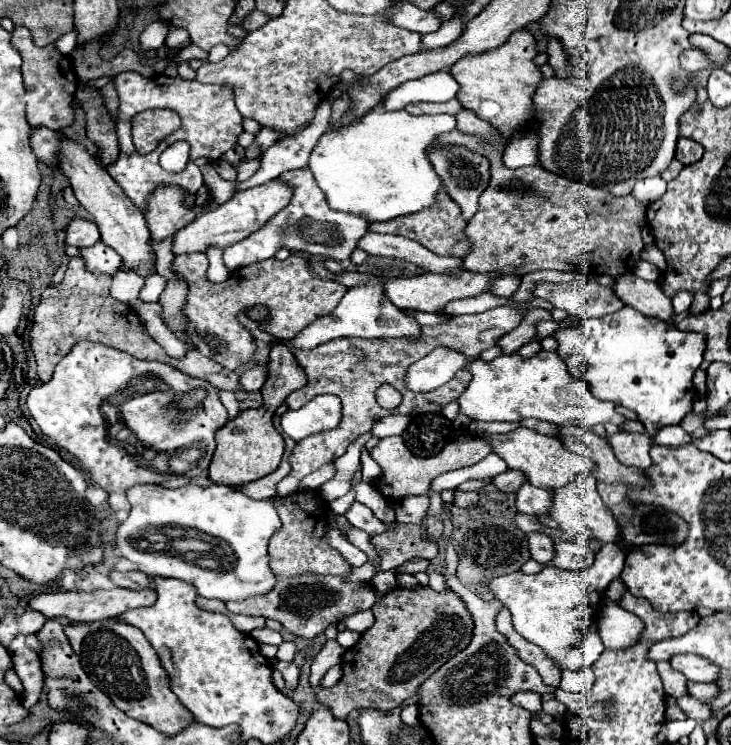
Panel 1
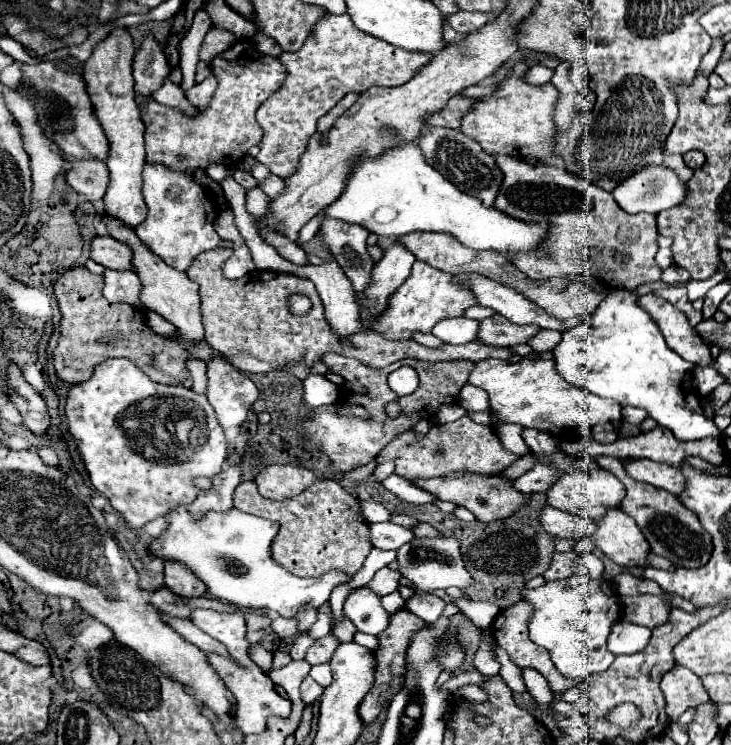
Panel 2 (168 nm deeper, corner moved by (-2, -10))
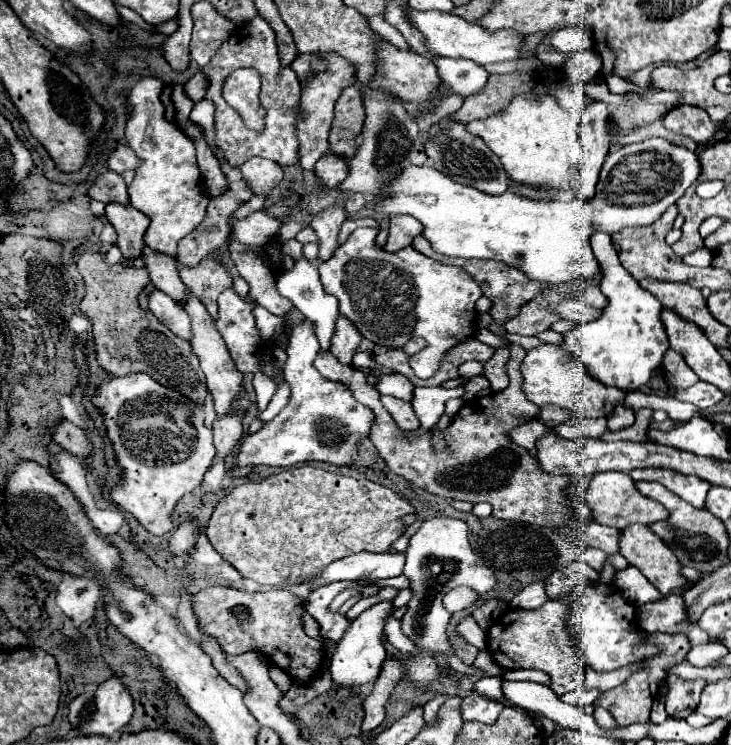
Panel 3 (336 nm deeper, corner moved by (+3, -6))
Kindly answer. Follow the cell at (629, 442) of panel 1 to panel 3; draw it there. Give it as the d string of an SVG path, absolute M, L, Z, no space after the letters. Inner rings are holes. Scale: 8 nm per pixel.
M643 468L643 470L633 470L631 478L637 480L649 480L649 482L659 482L685 502L689 502L695 508L705 508L705 496L707 490L711 488L709 482L697 478L697 476L685 476L677 474L669 468Z

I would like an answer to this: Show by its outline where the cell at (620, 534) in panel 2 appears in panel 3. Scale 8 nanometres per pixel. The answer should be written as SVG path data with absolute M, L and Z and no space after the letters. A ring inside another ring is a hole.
M631 524L619 532L619 554L627 558L627 562L641 570L641 574L657 586L661 594L669 594L675 588L687 588L689 580L679 574L679 562L677 556L673 556L671 548L663 544L647 526L643 524Z

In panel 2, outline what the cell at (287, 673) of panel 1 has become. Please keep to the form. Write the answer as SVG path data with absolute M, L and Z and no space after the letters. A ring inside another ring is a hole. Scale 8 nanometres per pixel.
M306 676L304 682L302 682L302 686L300 686L300 692L302 692L304 704L312 704L312 702L316 702L316 698L322 696L324 688L318 682L314 682L310 676Z

